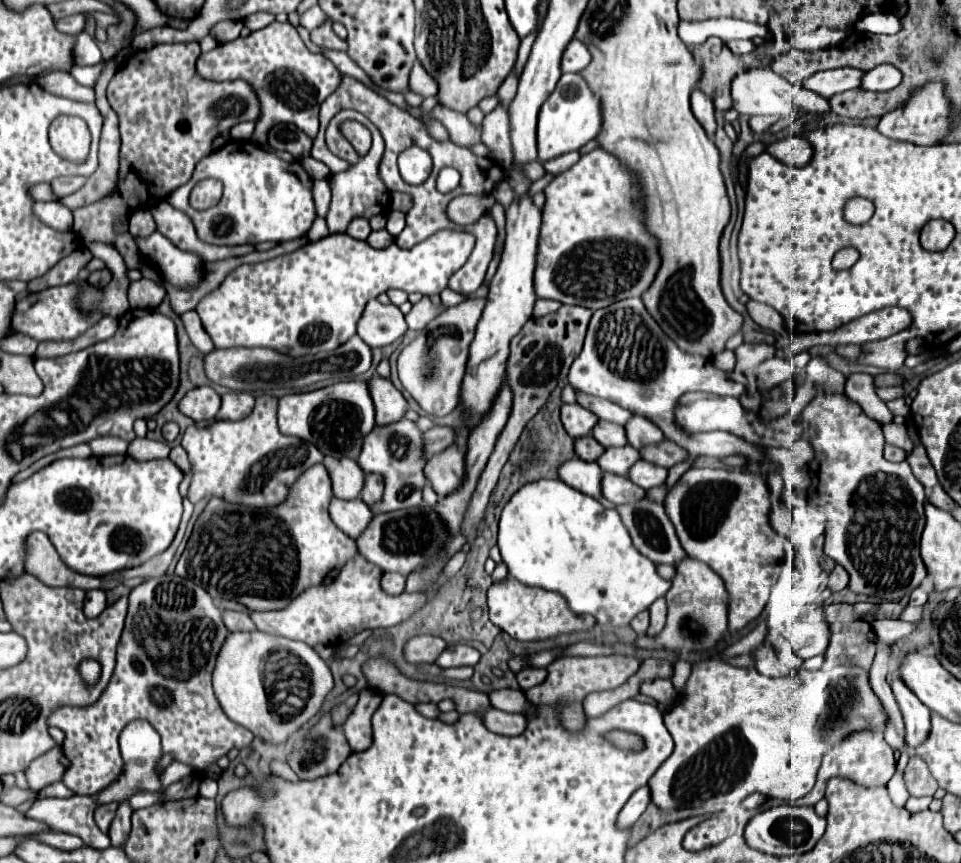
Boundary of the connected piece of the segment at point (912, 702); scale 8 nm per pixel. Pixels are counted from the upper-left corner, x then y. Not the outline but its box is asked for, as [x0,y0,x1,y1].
[891,678,931,752]

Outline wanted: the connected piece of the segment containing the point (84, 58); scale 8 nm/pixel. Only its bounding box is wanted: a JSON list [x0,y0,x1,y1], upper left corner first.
[73,32,101,66]

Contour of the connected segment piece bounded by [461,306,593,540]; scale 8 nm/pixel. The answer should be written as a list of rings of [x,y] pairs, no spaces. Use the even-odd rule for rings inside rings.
[[[561,306],[557,312],[547,314],[543,318],[531,318],[521,332],[511,340],[511,354],[507,360],[507,384],[513,390],[513,410],[509,416],[509,422],[505,426],[505,430],[501,432],[495,450],[479,478],[479,484],[475,488],[475,494],[471,498],[465,522],[463,522],[463,534],[469,536],[469,540],[475,538],[477,534],[477,526],[483,520],[483,512],[487,508],[489,496],[497,484],[499,472],[503,468],[503,464],[509,458],[509,452],[513,450],[521,430],[525,428],[525,424],[539,412],[539,408],[547,402],[549,394],[553,392],[553,388],[559,382],[567,382],[567,374],[571,368],[571,362],[579,356],[581,346],[583,346],[583,338],[587,332],[587,324],[591,320],[591,310],[589,308],[581,308],[581,306]]]

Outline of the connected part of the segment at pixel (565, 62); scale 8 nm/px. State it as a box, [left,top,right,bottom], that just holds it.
[561,38,591,72]

